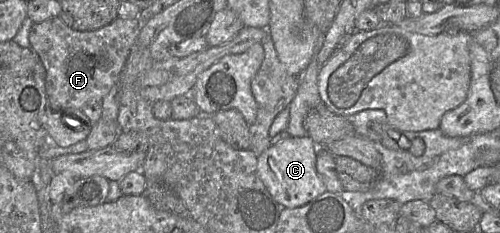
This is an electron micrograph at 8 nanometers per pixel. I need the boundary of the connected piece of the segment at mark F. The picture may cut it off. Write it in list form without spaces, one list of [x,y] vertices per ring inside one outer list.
[[[58,17],[34,23],[30,30],[30,48],[34,50],[46,71],[46,95],[48,107],[53,110],[82,109],[85,105],[101,102],[119,80],[129,53],[141,31],[140,18],[116,18],[110,24],[94,31],[78,31],[70,28]]]

